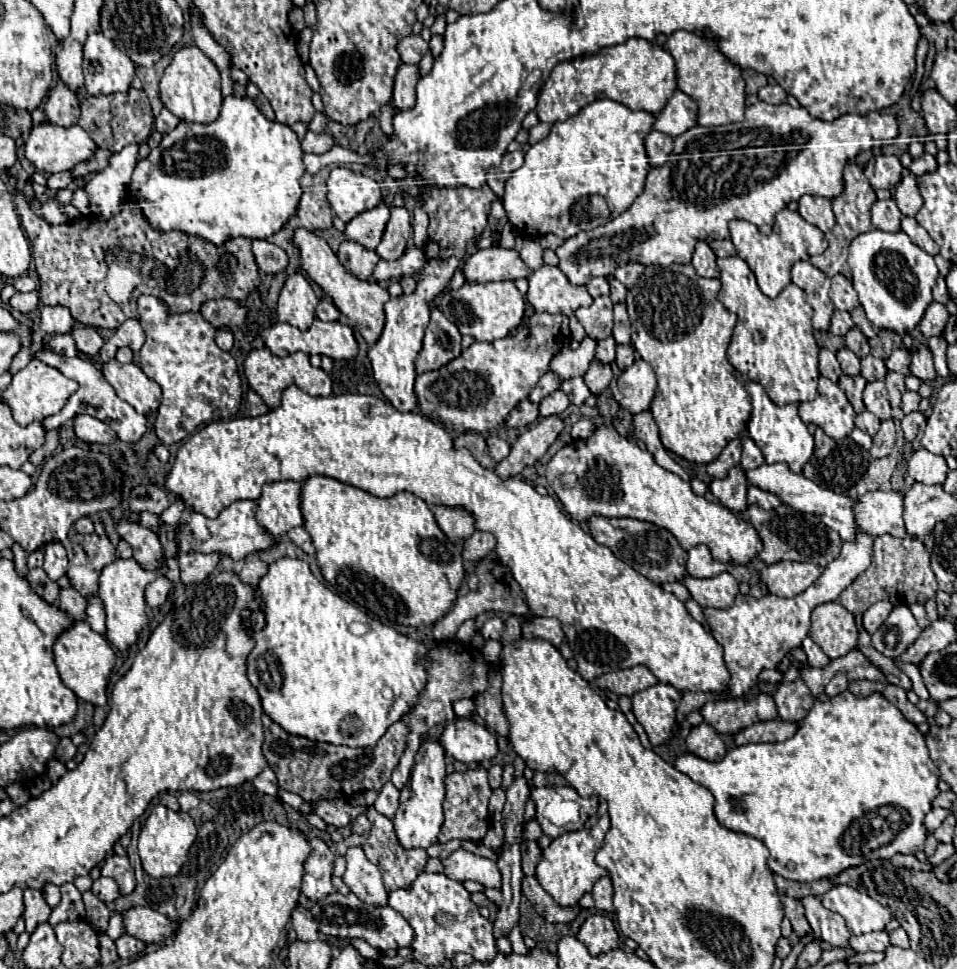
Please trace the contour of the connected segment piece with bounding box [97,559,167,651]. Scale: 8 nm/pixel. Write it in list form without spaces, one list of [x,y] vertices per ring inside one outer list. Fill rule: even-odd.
[[[117,559],[103,567],[101,577],[99,577],[99,593],[97,595],[103,601],[103,609],[107,615],[107,639],[119,651],[129,649],[137,641],[143,625],[147,623],[147,613],[145,613],[147,605],[145,605],[143,591],[157,575],[165,575],[165,571],[167,571],[165,565],[157,571],[145,571],[139,567],[139,563],[135,559]]]

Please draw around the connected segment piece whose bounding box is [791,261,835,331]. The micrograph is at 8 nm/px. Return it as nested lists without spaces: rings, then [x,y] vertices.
[[[797,261],[791,269],[791,277],[793,277],[793,283],[805,291],[807,301],[815,311],[813,329],[817,331],[829,329],[831,315],[835,311],[829,299],[829,285],[831,285],[829,277],[823,271],[819,271],[817,267],[813,267],[809,261]]]

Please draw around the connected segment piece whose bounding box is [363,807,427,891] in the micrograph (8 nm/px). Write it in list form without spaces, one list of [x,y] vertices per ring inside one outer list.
[[[367,807],[367,817],[371,821],[371,833],[367,837],[367,843],[363,845],[363,851],[367,855],[367,859],[371,863],[375,863],[383,875],[383,883],[387,891],[395,891],[397,887],[409,887],[409,883],[413,883],[413,879],[417,879],[417,875],[423,871],[425,863],[427,863],[427,853],[425,849],[405,849],[399,845],[399,839],[395,835],[393,829],[393,821],[387,819],[385,815],[377,813],[373,807]]]

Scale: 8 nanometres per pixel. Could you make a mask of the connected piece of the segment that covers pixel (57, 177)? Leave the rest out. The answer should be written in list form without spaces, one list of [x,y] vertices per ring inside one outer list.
[[[63,171],[63,173],[55,173],[47,179],[47,187],[57,191],[57,189],[65,189],[69,183],[73,183],[73,175],[71,171]]]

